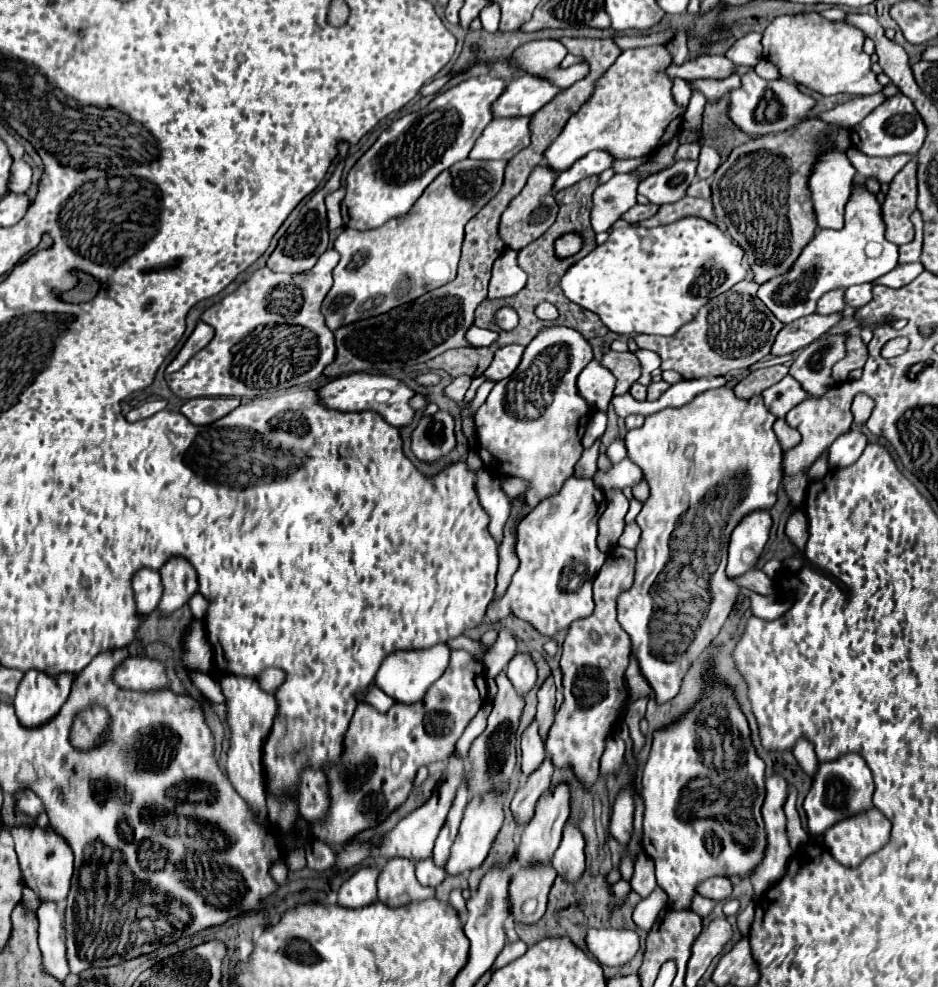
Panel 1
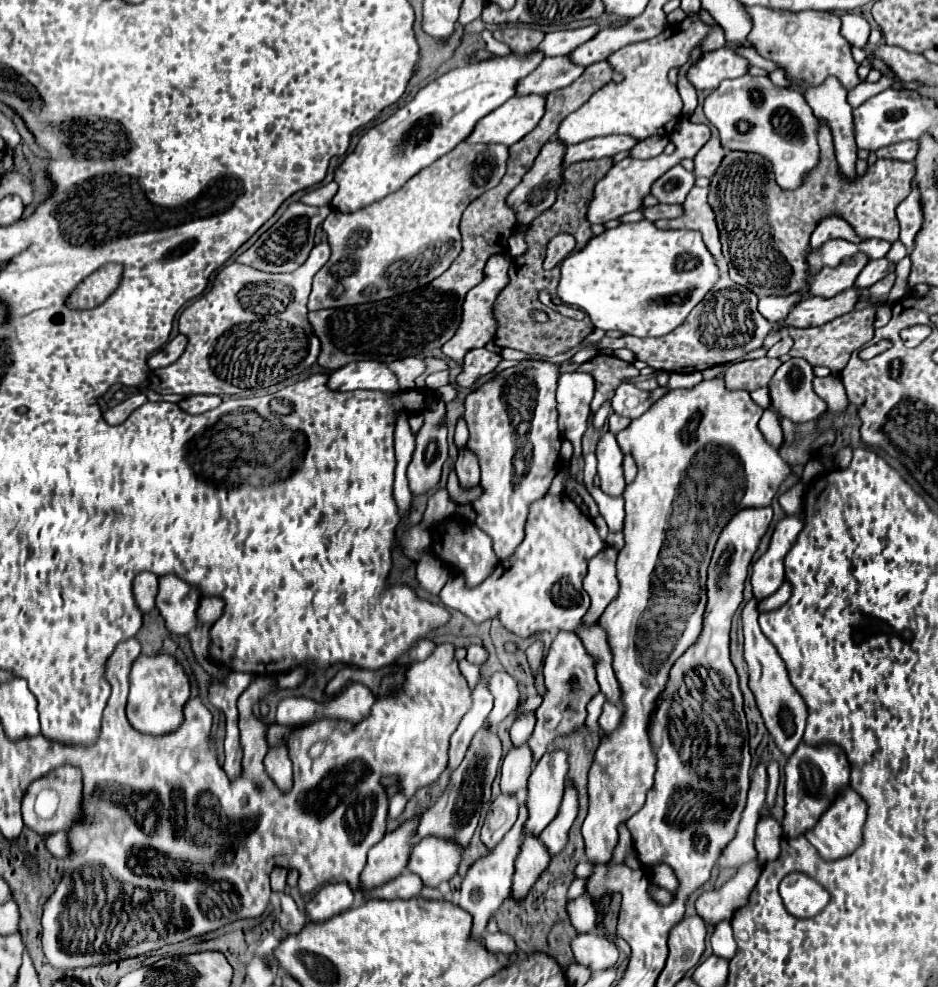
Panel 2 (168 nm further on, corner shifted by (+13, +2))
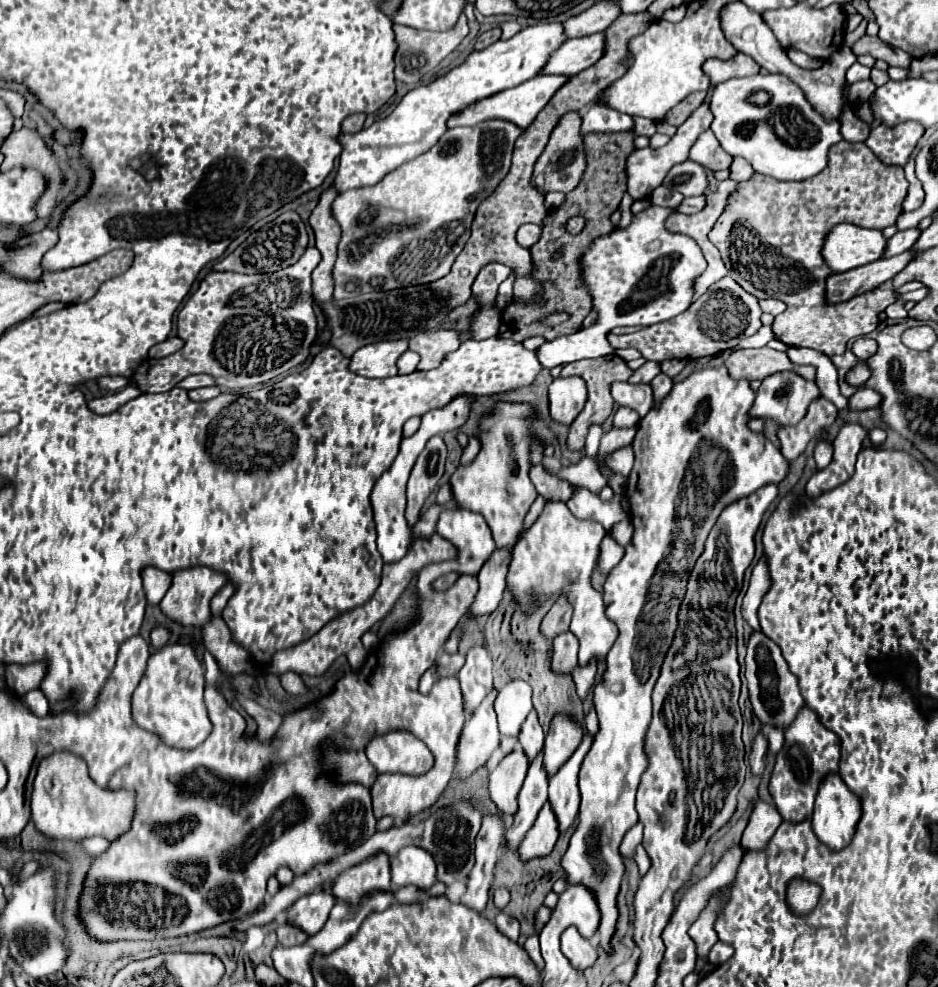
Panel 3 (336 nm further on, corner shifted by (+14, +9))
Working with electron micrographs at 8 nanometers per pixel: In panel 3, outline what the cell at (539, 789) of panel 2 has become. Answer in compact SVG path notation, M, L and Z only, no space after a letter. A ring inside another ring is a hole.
M554 718L554 722L550 724L550 732L546 736L546 742L544 742L544 770L548 772L548 776L554 776L554 772L560 770L560 766L566 762L566 758L570 758L576 752L576 746L580 742L582 742L582 728L578 726L576 720Z

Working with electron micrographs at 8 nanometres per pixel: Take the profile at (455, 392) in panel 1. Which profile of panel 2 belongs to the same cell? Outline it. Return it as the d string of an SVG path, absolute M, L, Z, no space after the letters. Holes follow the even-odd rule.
M493 255L487 265L485 265L485 277L479 285L475 285L467 297L465 297L465 303L463 303L463 321L457 329L457 333L453 335L451 341L447 341L443 345L443 355L447 359L453 359L457 363L463 363L463 355L473 349L473 347L485 347L489 341L495 339L495 333L497 333L497 321L493 317L493 303L497 299L497 295L507 287L509 283L509 257L507 255Z

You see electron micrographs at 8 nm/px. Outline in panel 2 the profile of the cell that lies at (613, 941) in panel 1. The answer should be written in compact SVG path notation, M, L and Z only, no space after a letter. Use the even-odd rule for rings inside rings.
M597 933L577 935L575 941L571 941L571 949L575 961L589 967L591 971L611 969L619 957L615 943Z

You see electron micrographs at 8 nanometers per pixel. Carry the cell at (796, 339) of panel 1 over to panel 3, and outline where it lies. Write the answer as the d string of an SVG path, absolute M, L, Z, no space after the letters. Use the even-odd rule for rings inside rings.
M906 252L894 258L882 258L882 260L870 262L866 266L860 266L842 274L828 276L826 294L824 294L826 304L846 302L858 294L878 288L880 284L892 280L910 262L910 258L912 258L912 252Z

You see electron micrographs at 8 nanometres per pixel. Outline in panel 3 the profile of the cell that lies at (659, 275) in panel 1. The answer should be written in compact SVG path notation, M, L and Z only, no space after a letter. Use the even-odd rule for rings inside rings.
M650 206L638 214L634 214L630 226L626 228L614 228L610 234L602 234L600 238L592 240L592 244L586 248L580 260L580 274L582 280L592 296L596 320L592 326L578 330L576 334L556 338L554 342L546 342L538 348L538 360L546 368L554 368L558 364L570 364L584 358L598 358L608 356L612 352L610 342L606 340L606 334L616 326L652 326L664 320L670 320L692 304L694 298L694 284L698 276L706 270L706 258L702 254L702 248L696 244L694 238L686 234L676 234L664 228L666 216L672 214L670 208L662 206Z

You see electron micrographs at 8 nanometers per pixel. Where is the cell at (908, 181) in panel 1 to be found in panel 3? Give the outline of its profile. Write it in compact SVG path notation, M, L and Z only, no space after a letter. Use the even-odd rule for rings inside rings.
M840 142L830 146L828 150L826 170L822 170L822 174L810 180L778 182L776 178L754 172L748 180L738 182L736 192L730 194L722 216L710 232L710 242L720 250L730 278L734 278L746 292L756 294L758 298L778 298L786 304L786 310L776 316L772 326L774 336L778 340L782 340L789 347L814 348L826 356L844 354L848 340L866 336L868 332L876 330L880 322L878 314L886 310L886 306L894 304L898 296L892 288L874 288L848 302L828 306L824 302L824 282L830 276L830 268L826 266L820 254L824 234L828 234L828 230L840 222L850 222L874 230L894 226L898 214L902 212L906 190L908 180L904 176L902 166L888 166L884 162L878 162L874 152L866 144Z

